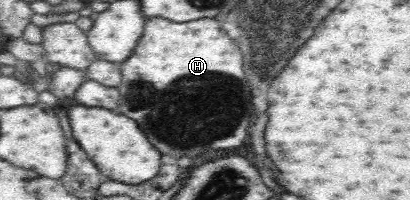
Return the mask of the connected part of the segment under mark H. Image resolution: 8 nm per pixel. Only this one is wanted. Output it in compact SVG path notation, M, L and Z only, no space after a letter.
M153 18L145 20L144 29L138 45L135 47L133 54L125 62L120 64L120 73L122 82L117 88L119 91L119 100L117 112L128 116L131 120L137 122L137 126L143 130L143 134L147 134L147 140L151 142L151 146L163 156L171 156L171 158L181 158L181 156L201 156L209 150L225 150L225 148L239 148L245 138L249 136L249 128L253 126L253 116L255 116L255 108L253 108L253 94L247 82L247 76L243 72L243 54L239 52L239 48L233 44L233 40L219 28L219 22L215 20L195 20L195 22L169 22L163 18Z

